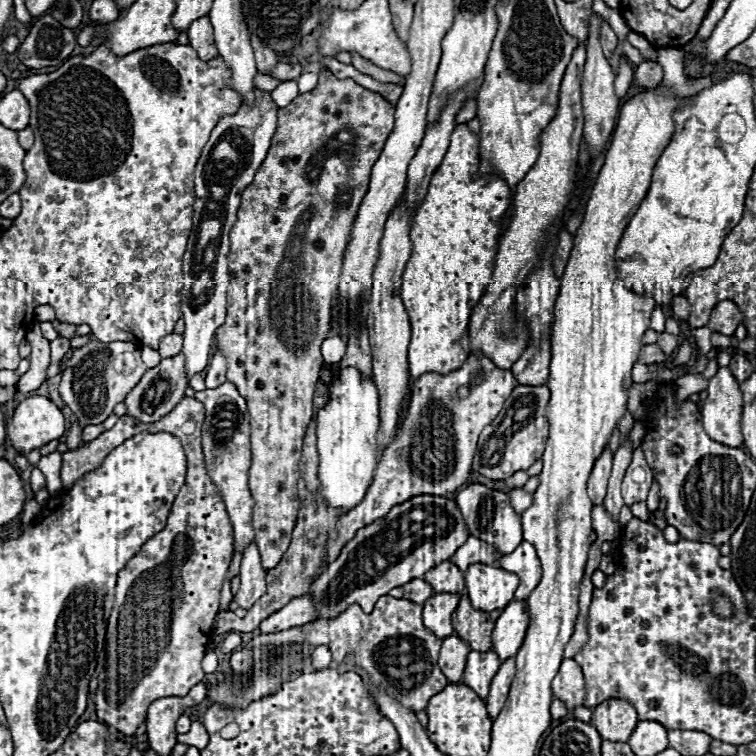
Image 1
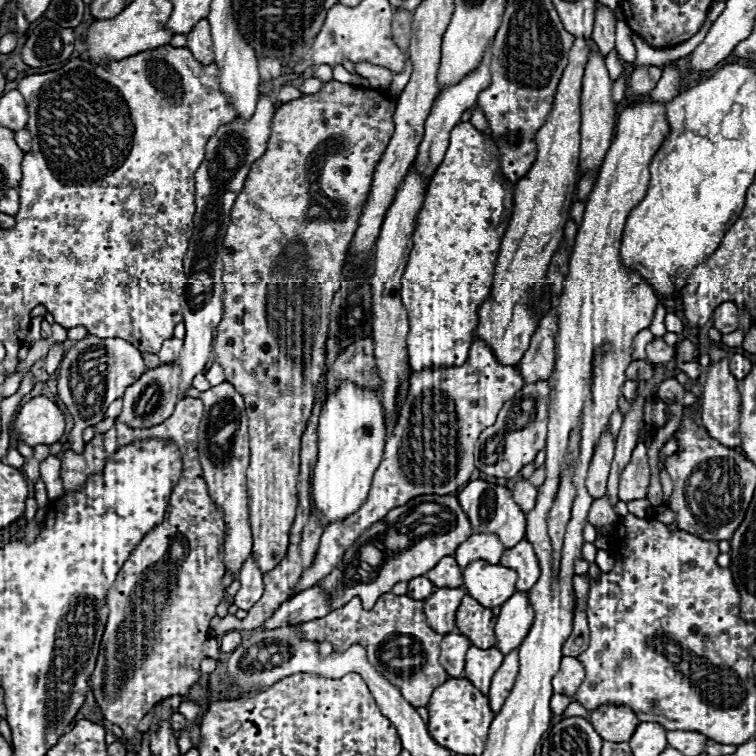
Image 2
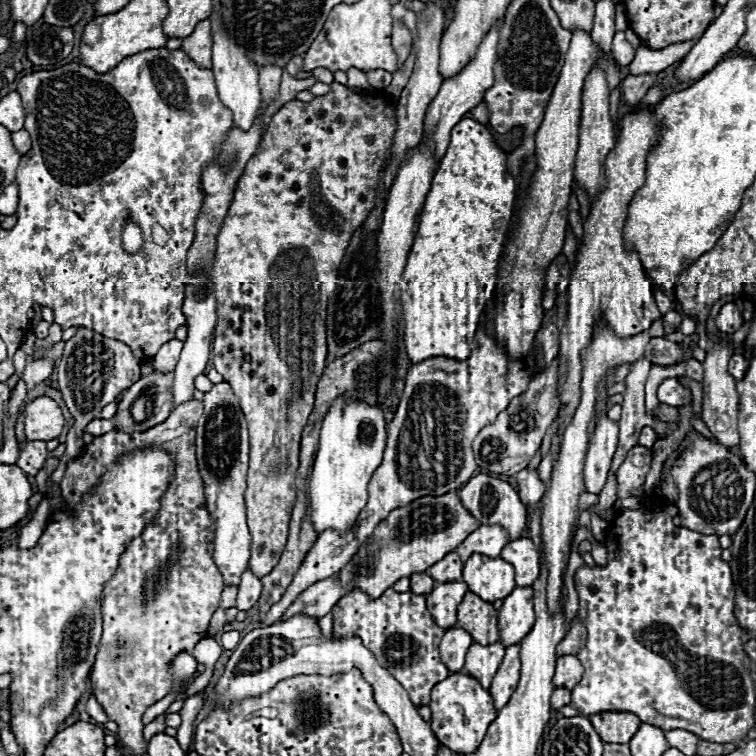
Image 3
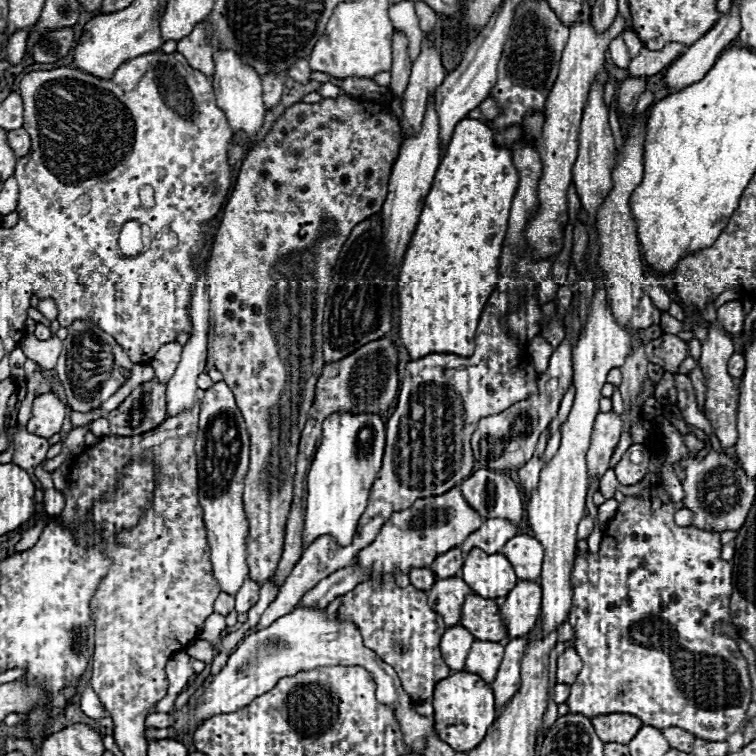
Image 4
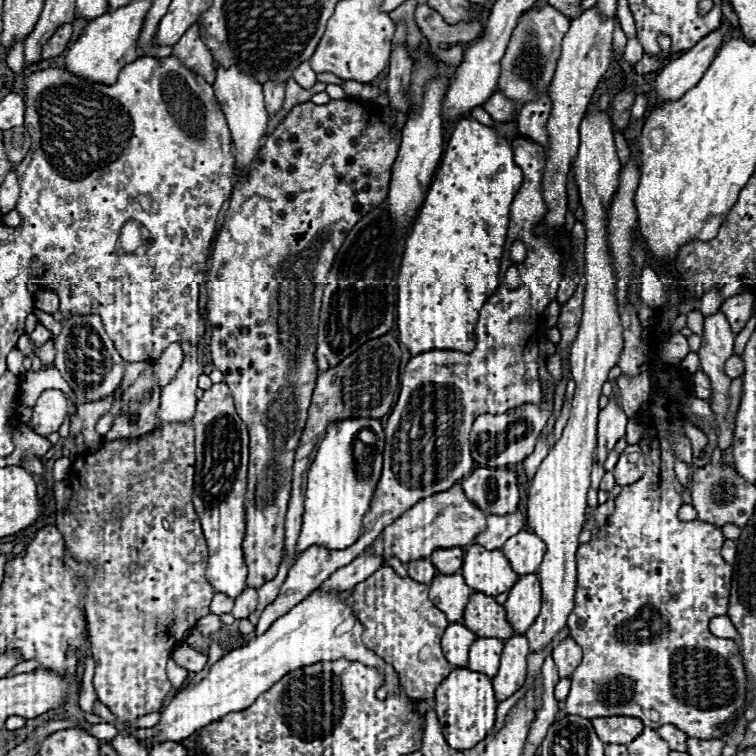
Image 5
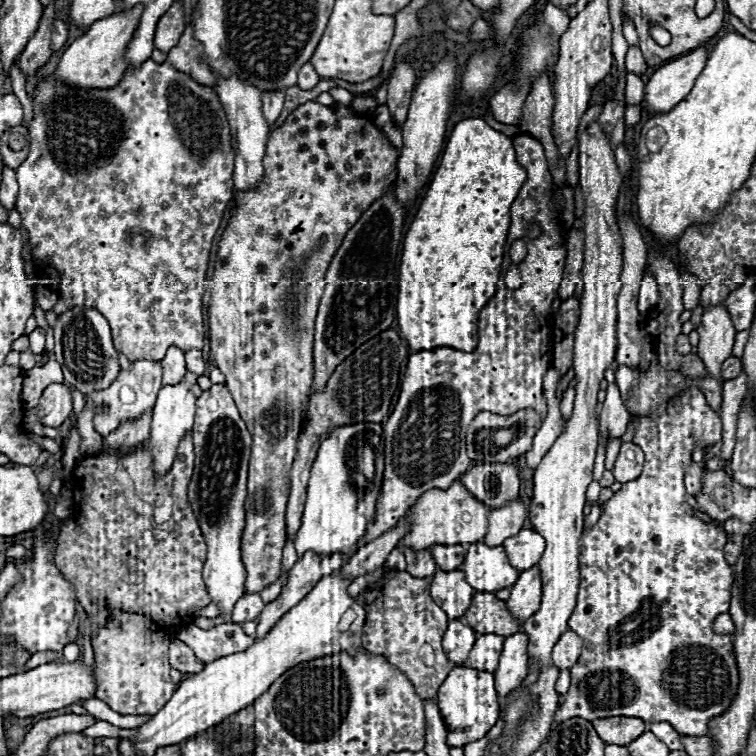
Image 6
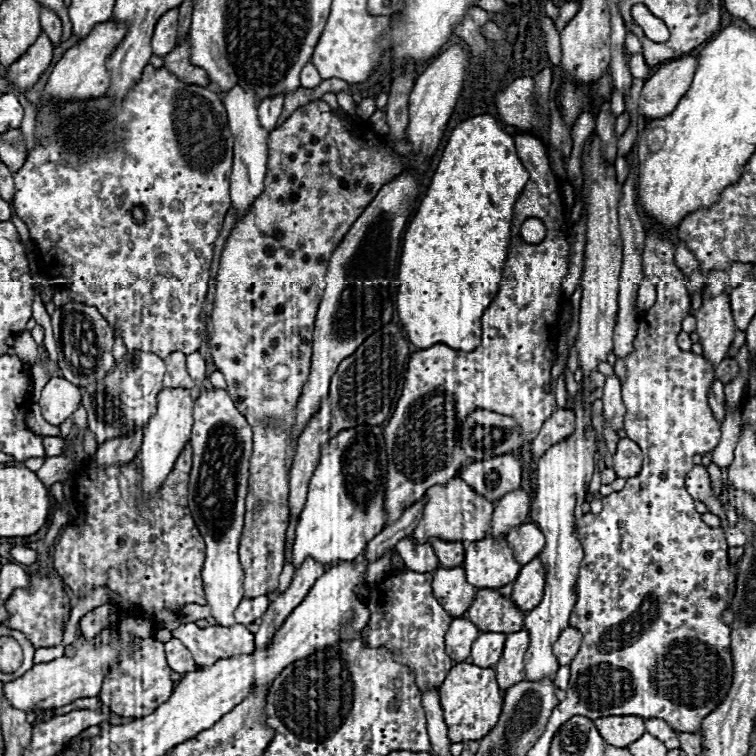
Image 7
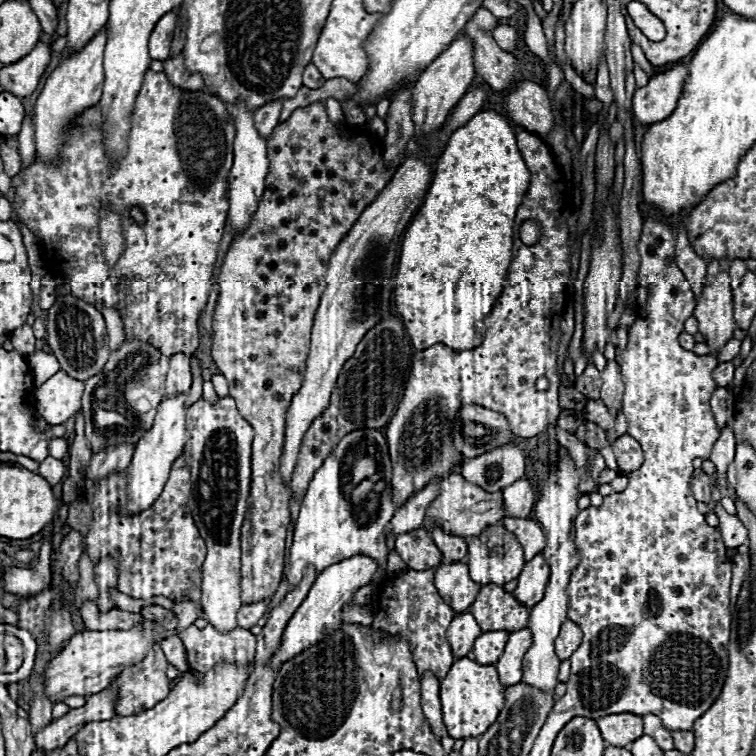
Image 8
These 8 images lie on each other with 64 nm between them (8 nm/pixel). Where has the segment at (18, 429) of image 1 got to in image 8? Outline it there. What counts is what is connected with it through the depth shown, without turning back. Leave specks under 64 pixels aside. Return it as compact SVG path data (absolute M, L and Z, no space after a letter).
M60 370L36 390L36 408L48 424L62 424L80 412L82 392L84 382Z

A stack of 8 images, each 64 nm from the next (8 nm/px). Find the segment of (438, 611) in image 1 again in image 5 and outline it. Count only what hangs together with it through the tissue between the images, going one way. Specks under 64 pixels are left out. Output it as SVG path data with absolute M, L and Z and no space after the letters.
M436 574L430 584L430 600L446 614L448 622L462 620L468 598L472 594L472 588L464 584L460 574Z

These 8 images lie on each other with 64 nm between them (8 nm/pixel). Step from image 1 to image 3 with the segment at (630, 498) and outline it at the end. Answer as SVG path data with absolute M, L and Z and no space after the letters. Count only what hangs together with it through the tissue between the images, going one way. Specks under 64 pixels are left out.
M626 458L622 462L622 466L618 468L618 472L616 472L616 478L618 478L618 496L626 498L626 496L630 496L630 492L634 488L640 488L644 484L644 478L646 478L648 470L650 470L650 464L644 464L644 466L638 468L638 466L634 466L630 462L630 458Z

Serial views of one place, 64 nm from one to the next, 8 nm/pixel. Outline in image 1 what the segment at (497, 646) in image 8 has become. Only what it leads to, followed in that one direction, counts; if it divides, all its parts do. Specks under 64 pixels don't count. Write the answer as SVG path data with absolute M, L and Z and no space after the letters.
M470 650L462 682L468 684L480 698L486 698L492 676L498 672L500 664L502 664L502 660L492 650L488 650L488 652Z

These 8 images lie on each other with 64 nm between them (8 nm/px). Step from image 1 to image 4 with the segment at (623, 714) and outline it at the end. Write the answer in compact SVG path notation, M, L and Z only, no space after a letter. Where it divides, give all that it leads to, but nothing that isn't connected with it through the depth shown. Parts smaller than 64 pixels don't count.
M606 714L592 718L594 730L602 742L616 740L618 744L628 744L636 732L642 728L640 718L630 714Z

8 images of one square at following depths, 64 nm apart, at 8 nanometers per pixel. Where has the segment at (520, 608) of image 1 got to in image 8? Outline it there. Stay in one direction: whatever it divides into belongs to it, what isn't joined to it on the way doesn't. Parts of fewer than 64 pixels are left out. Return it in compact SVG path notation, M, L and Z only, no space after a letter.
M536 554L532 560L528 560L518 576L518 586L512 592L520 604L532 608L544 598L544 590L550 578L550 566L542 554Z

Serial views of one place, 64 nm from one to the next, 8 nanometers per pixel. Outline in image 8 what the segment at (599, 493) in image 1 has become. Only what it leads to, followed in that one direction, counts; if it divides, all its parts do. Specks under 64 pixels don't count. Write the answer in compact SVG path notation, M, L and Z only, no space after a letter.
M608 360L606 368L602 370L602 394L600 394L600 398L610 408L612 414L618 414L618 410L622 410L622 390L624 390L624 382L622 382L620 366L616 360Z

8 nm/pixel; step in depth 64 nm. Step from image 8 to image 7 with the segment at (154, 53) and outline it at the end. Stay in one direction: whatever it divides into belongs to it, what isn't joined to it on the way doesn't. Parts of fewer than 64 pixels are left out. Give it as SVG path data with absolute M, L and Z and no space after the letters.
M172 8L156 24L156 30L152 36L152 52L156 56L166 56L174 48L176 28L178 28L178 8Z

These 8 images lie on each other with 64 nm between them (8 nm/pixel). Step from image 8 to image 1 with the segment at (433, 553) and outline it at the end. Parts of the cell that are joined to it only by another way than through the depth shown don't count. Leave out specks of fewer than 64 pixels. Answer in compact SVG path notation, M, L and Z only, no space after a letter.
M414 578L408 584L404 584L404 598L412 600L416 604L422 604L424 600L428 600L428 596L432 596L432 586L424 580L424 578Z

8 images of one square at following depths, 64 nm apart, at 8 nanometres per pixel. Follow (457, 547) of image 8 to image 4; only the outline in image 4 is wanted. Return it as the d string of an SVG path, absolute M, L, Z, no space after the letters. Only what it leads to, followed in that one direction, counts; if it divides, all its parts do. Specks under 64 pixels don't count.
M452 548L440 556L436 556L436 560L432 562L432 570L436 574L436 578L448 578L448 576L456 576L460 574L460 568L464 564L464 556L458 548Z

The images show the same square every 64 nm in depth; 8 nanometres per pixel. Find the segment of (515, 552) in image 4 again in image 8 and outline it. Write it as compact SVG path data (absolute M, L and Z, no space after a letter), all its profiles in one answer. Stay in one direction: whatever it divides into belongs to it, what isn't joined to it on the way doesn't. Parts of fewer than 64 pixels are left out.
M504 518L502 524L512 534L516 534L516 538L520 540L520 544L524 548L526 560L532 560L532 556L536 556L538 552L544 550L546 538L544 538L544 532L542 532L538 522L534 522L530 518Z

